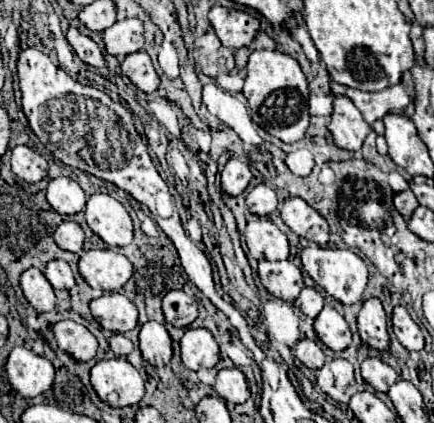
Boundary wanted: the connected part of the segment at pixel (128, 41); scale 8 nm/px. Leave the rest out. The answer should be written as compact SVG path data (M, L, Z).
M127 17L123 21L117 21L115 25L103 31L103 41L107 53L115 57L125 57L129 53L141 51L145 45L143 21L139 21L137 17Z

